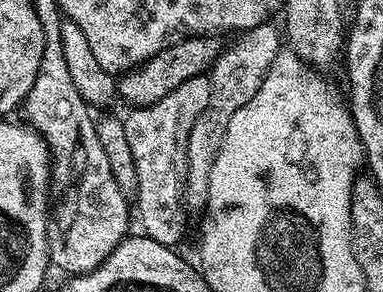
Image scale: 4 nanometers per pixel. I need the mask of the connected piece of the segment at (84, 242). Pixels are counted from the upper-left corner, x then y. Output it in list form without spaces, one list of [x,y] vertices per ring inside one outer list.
[[[58,24],[49,25],[46,30],[44,55],[40,70],[34,80],[34,88],[24,97],[22,114],[25,114],[27,125],[43,136],[52,159],[52,177],[50,190],[54,195],[54,205],[50,210],[48,223],[48,257],[51,265],[65,270],[65,275],[85,274],[98,268],[118,248],[122,239],[129,237],[128,202],[129,199],[118,188],[114,180],[114,172],[110,172],[110,160],[106,160],[106,152],[102,152],[102,144],[98,144],[98,132],[93,111],[87,102],[82,100],[74,80],[70,80],[70,68],[66,68],[66,59],[62,57],[62,30]]]

